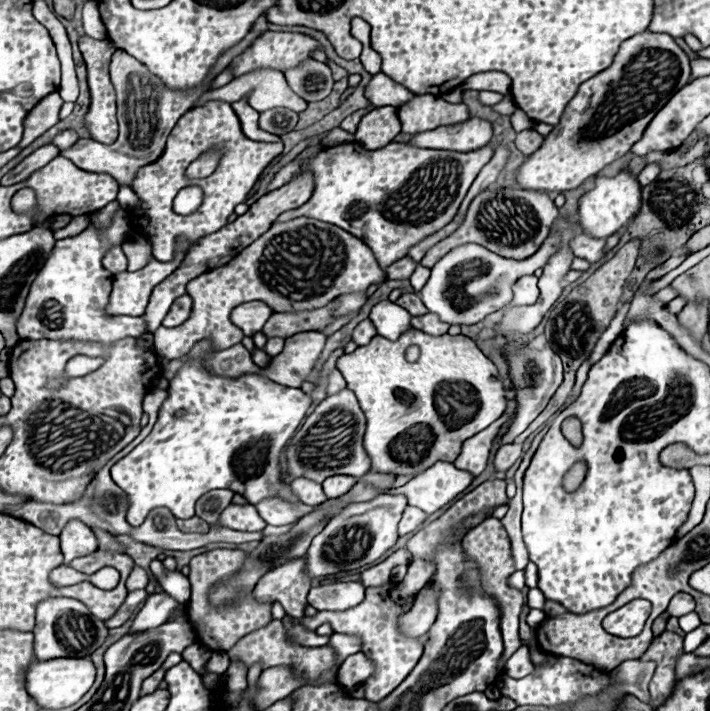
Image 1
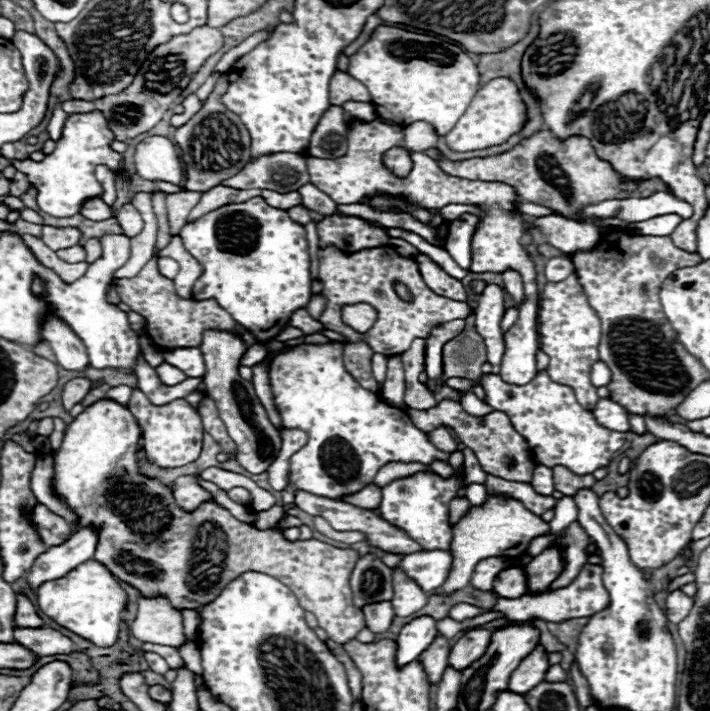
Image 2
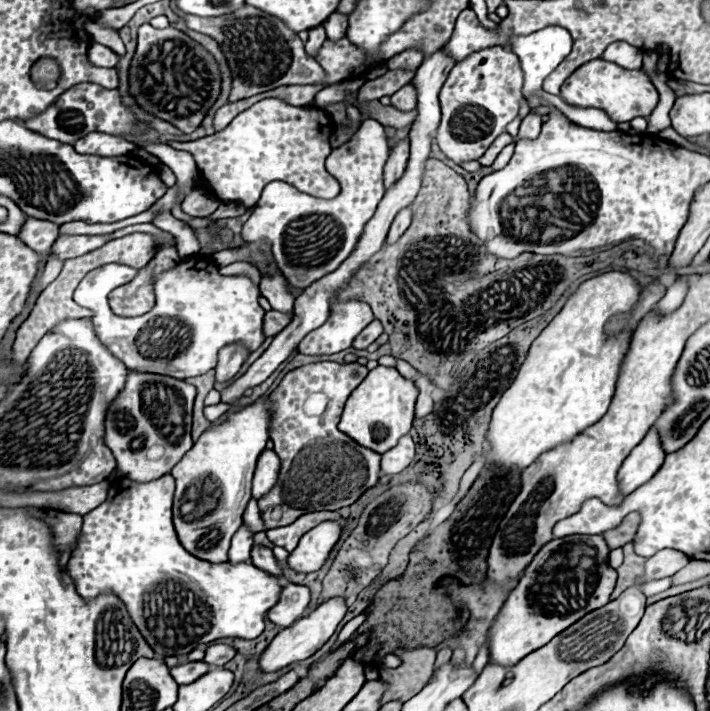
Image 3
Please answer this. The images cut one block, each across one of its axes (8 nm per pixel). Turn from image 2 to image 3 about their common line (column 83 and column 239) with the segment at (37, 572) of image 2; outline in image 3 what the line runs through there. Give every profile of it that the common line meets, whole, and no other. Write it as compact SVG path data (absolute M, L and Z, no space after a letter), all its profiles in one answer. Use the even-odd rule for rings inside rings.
M242 526L234 538L232 538L232 546L230 546L230 552L228 552L228 562L230 564L240 564L240 562L246 562L250 560L250 548L252 548L252 532Z

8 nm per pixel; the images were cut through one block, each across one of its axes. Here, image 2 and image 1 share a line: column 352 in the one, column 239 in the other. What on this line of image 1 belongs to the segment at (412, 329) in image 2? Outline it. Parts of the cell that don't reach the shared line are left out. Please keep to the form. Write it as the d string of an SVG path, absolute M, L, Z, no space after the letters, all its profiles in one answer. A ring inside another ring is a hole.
M296 218L290 222L274 222L274 226L266 234L262 234L262 238L258 238L258 242L252 242L250 246L246 246L246 250L242 250L238 256L234 256L226 266L208 270L208 272L200 274L198 278L194 278L186 286L188 296L194 300L190 318L182 326L176 326L176 328L160 326L156 332L152 332L154 348L162 358L168 358L168 360L188 354L194 348L194 344L198 344L200 340L208 340L214 350L226 350L226 348L242 342L242 330L234 328L234 324L230 322L230 312L242 302L260 300L260 302L268 304L272 312L316 310L316 308L326 306L328 302L332 302L334 298L338 298L342 294L366 292L372 284L380 284L380 282L384 282L384 270L378 268L372 250L360 238L354 238L350 232L346 232L334 224L314 220L314 218Z

